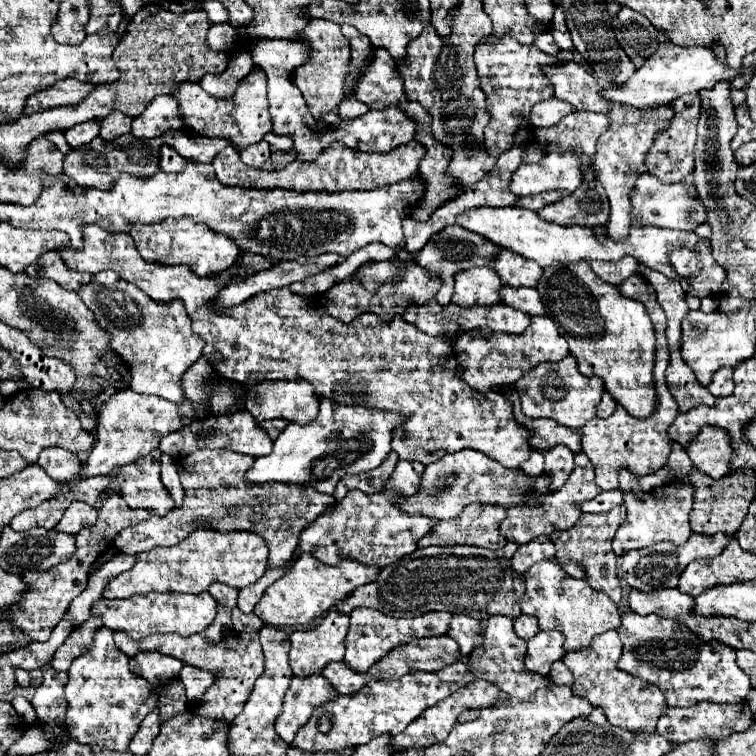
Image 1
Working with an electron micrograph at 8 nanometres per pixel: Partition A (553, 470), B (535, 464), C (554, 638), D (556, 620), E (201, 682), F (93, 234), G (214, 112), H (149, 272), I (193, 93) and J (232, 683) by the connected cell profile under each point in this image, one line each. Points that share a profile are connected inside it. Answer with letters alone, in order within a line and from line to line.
A
B
C
D
E
F H
G I
J

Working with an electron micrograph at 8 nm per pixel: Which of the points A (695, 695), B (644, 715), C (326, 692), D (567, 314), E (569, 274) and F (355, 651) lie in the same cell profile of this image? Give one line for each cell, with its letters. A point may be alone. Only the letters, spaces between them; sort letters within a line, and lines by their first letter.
A
B
C
D E
F

